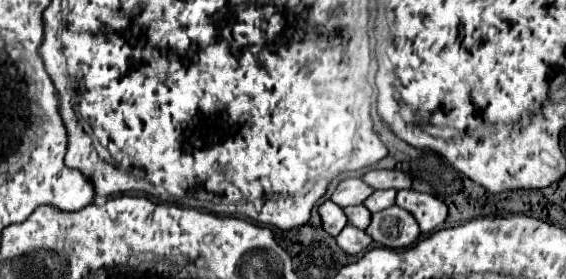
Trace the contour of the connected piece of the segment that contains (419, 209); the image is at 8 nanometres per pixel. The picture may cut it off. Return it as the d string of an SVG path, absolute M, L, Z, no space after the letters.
M399 190L395 204L399 208L403 206L403 210L413 214L421 232L429 232L437 228L447 218L447 204L431 194L421 194L415 190Z

